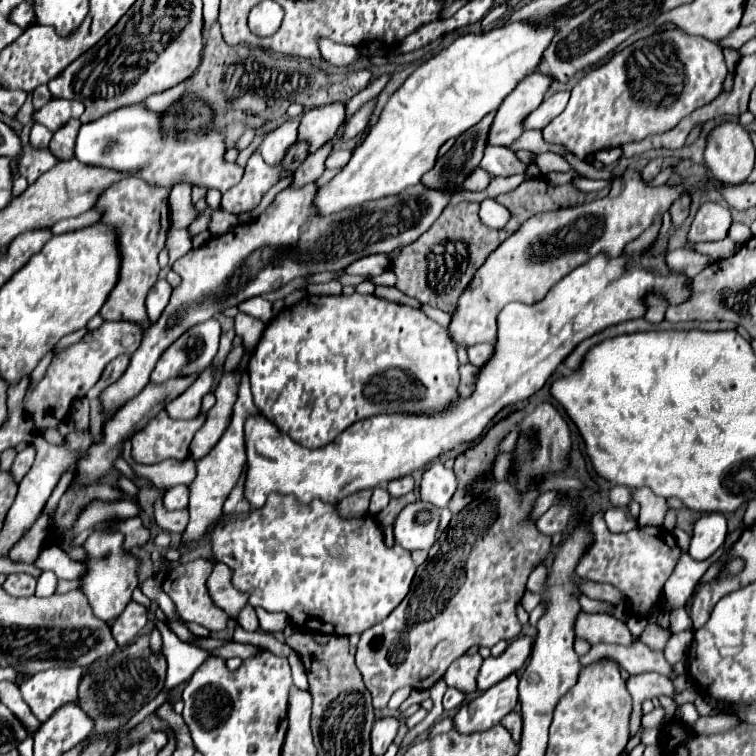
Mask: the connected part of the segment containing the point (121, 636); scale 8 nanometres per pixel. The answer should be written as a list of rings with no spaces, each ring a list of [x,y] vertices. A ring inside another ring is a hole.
[[[130,602],[122,612],[122,616],[112,622],[112,634],[118,646],[124,646],[126,642],[134,640],[144,628],[146,620],[148,620],[148,610],[138,602]]]

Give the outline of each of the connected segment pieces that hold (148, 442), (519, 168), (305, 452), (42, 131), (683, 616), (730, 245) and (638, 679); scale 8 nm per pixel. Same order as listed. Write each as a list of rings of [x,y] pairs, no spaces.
[[[166,410],[156,414],[140,432],[132,438],[132,456],[142,464],[156,464],[166,458],[186,458],[188,446],[196,430],[204,424],[202,414],[196,420],[174,420]]]
[[[488,146],[480,168],[490,172],[492,176],[514,176],[526,172],[526,164],[516,156],[514,150],[506,146]]]
[[[642,252],[634,256],[618,256],[608,258],[604,254],[594,256],[588,264],[578,266],[574,272],[570,272],[566,278],[562,278],[556,286],[550,288],[550,294],[544,296],[538,304],[526,306],[526,304],[508,304],[500,316],[498,316],[498,344],[496,354],[492,356],[492,362],[480,370],[480,378],[476,382],[476,390],[468,400],[456,402],[450,410],[444,414],[380,414],[366,420],[360,420],[352,426],[348,426],[334,442],[322,448],[304,448],[298,442],[294,442],[288,434],[284,434],[274,422],[268,422],[264,416],[254,416],[246,420],[246,454],[248,454],[248,474],[244,482],[244,496],[252,504],[252,508],[264,506],[268,494],[292,494],[300,504],[310,504],[314,498],[320,498],[324,504],[338,504],[342,498],[366,490],[376,488],[380,484],[386,484],[390,480],[396,480],[400,476],[412,474],[416,468],[426,466],[430,460],[438,458],[440,454],[452,450],[454,446],[462,442],[476,440],[484,428],[490,424],[490,420],[506,406],[516,404],[520,400],[526,400],[536,390],[544,386],[544,382],[550,378],[550,374],[558,368],[558,364],[586,338],[592,334],[624,322],[632,318],[640,318],[646,312],[646,306],[642,298],[646,292],[664,292],[670,300],[670,304],[680,304],[690,294],[690,280],[686,276],[672,274],[664,262],[664,258],[652,258],[644,256]]]
[[[34,124],[30,130],[30,146],[34,148],[46,148],[52,140],[52,132],[44,128],[42,124]]]
[[[676,608],[670,612],[670,632],[678,634],[690,626],[690,618],[684,608]]]
[[[726,237],[724,240],[717,242],[687,243],[685,248],[695,249],[713,256],[715,260],[719,260],[734,255],[735,251],[737,252],[739,250],[740,245],[737,243],[735,244],[731,239]]]
[[[642,672],[642,674],[632,674],[626,680],[628,692],[632,694],[634,700],[634,710],[632,710],[632,720],[630,720],[630,734],[634,736],[638,732],[640,726],[640,716],[642,716],[642,702],[646,698],[654,698],[660,694],[666,696],[674,696],[674,688],[672,688],[672,680],[666,676],[660,676],[656,672]]]

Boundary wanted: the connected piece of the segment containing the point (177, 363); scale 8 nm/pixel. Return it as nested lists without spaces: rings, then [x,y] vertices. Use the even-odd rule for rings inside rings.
[[[210,318],[184,332],[172,346],[162,352],[150,382],[162,384],[172,378],[192,376],[206,370],[218,354],[220,334],[222,330],[216,318]]]

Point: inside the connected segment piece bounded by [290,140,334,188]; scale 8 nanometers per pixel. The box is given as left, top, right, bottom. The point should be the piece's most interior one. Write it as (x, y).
(311, 170)

